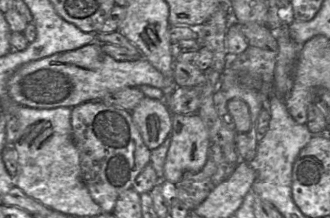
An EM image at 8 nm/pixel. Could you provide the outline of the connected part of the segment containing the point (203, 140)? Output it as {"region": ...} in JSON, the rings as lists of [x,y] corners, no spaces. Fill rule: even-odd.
{"region":[[[197,114],[172,115],[171,143],[164,163],[164,179],[176,184],[185,173],[197,173],[206,164],[211,141]]]}

